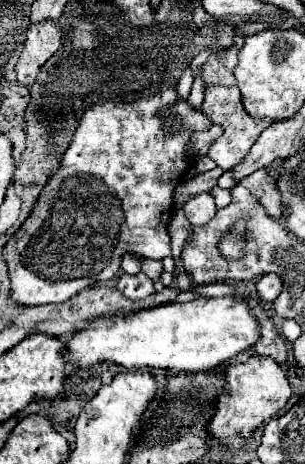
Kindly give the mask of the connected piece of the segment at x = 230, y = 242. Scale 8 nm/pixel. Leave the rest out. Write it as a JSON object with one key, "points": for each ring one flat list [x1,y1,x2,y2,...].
{"points":[[240,220,240,222,236,222,236,228,232,230,230,238,224,238,220,242,220,252,224,258,236,260,244,254,244,230,246,230,246,224,244,224,244,220]]}

